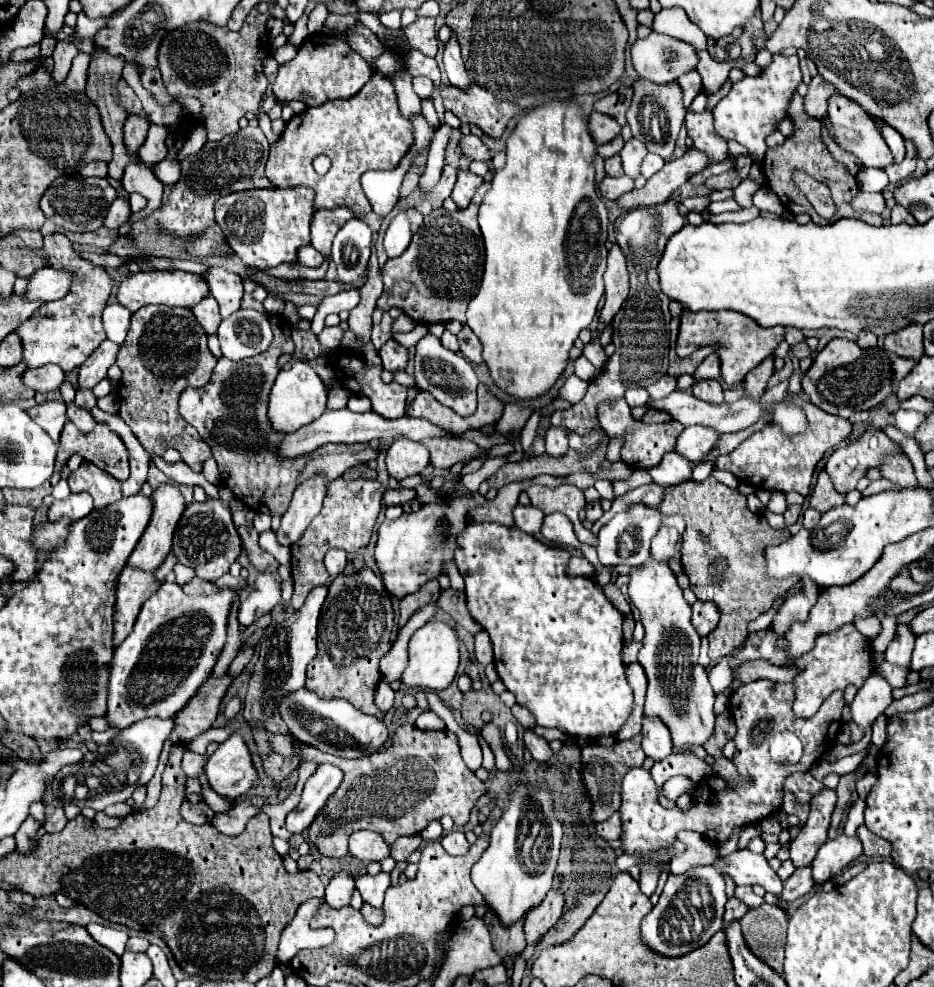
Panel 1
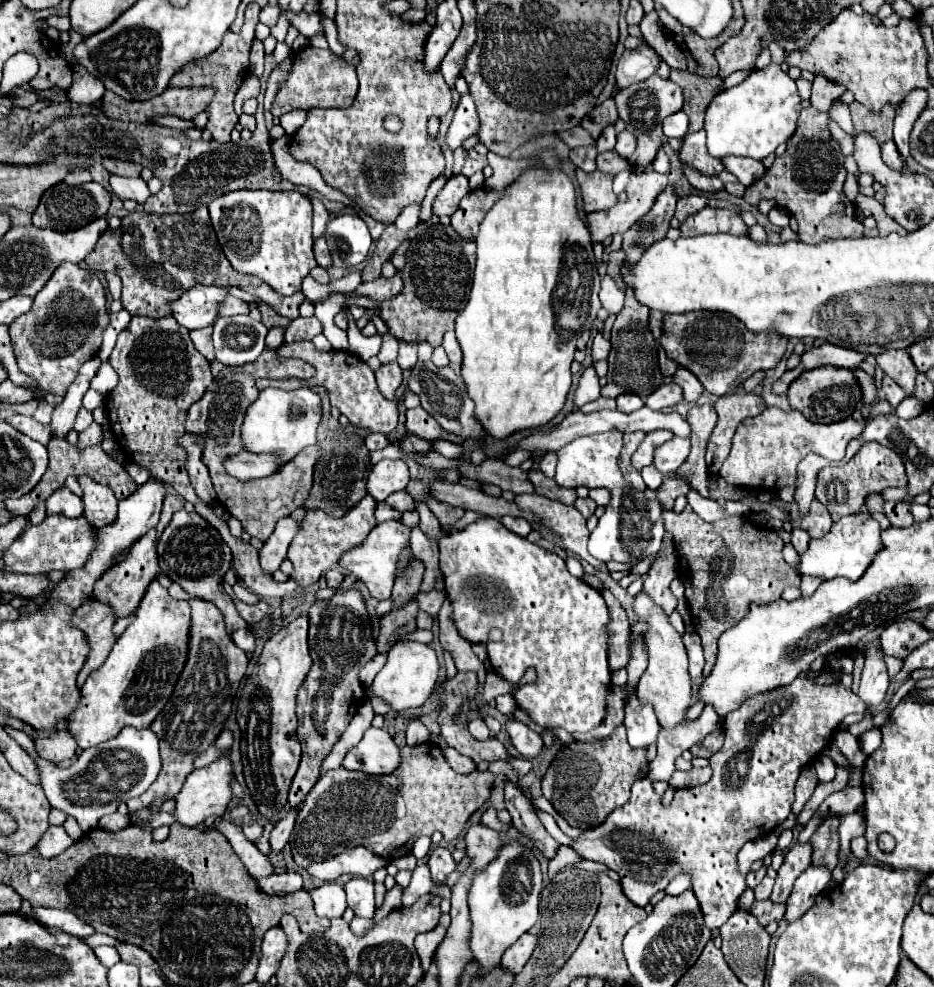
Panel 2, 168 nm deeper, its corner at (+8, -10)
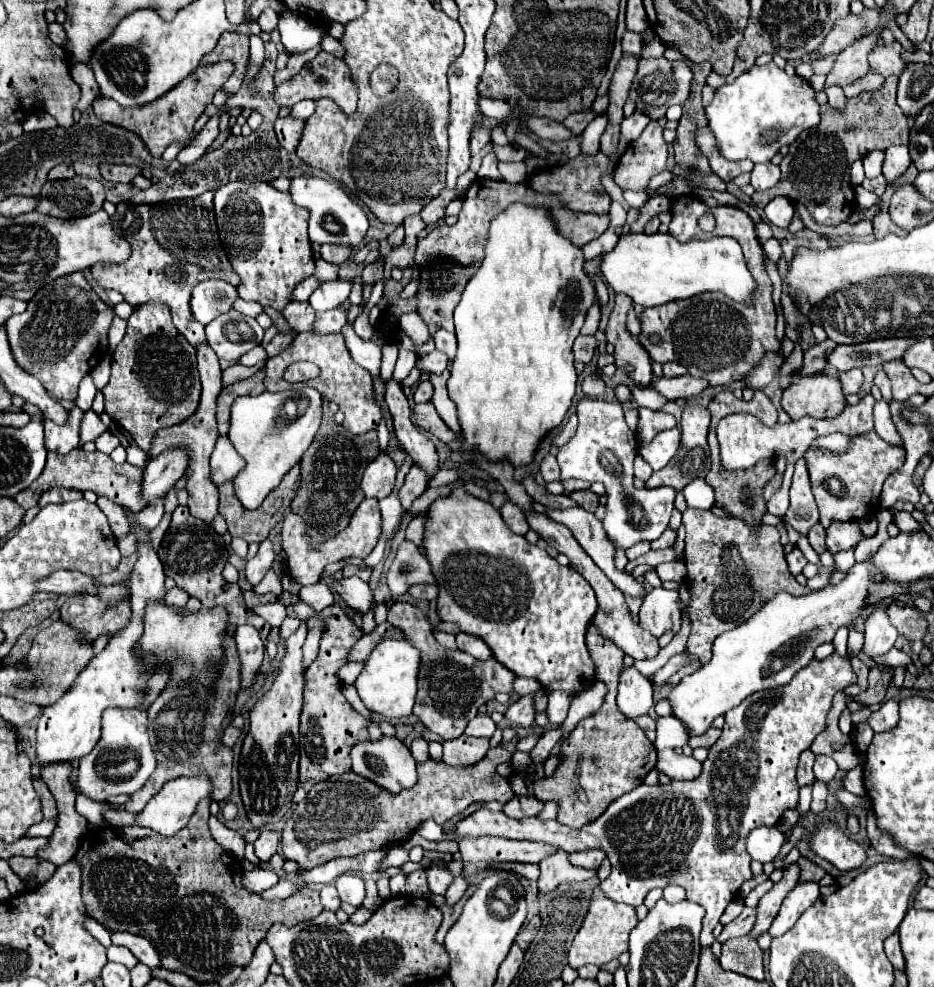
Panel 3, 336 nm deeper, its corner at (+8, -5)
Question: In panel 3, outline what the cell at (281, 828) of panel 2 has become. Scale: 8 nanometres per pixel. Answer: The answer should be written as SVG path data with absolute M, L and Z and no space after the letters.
M260 832L258 840L254 842L254 852L260 858L260 862L268 862L274 852L278 852L280 836L278 832Z

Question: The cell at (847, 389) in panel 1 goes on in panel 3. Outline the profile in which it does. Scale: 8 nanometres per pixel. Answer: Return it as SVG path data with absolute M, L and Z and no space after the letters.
M824 372L804 376L782 394L782 408L792 420L804 416L836 418L846 406L840 380Z

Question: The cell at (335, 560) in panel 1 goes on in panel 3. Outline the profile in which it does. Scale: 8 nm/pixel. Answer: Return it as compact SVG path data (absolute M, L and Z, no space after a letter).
M358 576L352 578L342 578L342 580L332 580L330 582L332 590L340 594L340 598L348 604L348 608L366 614L374 606L374 596L372 590L366 582L362 582Z

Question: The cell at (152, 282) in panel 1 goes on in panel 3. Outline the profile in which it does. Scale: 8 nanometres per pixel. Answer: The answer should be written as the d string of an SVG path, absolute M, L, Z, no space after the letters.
M204 280L194 288L192 294L192 314L200 324L210 324L220 314L228 312L238 298L238 292L232 284L224 280Z

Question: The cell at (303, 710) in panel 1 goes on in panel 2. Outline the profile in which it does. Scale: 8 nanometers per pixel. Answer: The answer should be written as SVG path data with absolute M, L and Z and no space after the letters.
M370 727L360 743L354 745L342 761L342 767L368 775L386 775L392 773L398 765L400 751L396 743L392 741L390 733L376 727Z

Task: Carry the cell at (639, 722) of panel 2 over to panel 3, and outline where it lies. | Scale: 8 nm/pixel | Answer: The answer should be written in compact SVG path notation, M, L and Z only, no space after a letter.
M622 666L618 684L618 708L626 718L648 714L654 706L652 684L634 666Z

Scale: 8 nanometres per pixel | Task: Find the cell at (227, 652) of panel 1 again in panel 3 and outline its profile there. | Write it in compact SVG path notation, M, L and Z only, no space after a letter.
M178 506L174 510L172 526L164 534L158 556L164 564L166 576L170 576L176 582L178 588L186 590L190 596L196 596L202 602L204 608L224 606L228 610L232 626L252 624L260 632L262 640L266 640L266 636L270 632L270 624L266 620L262 620L260 616L254 616L254 612L250 608L246 608L244 598L242 598L242 590L240 590L238 584L228 584L222 578L222 568L224 568L224 562L226 562L226 544L224 544L222 536L216 534L214 528L208 526L206 522L196 520L188 512L188 506Z

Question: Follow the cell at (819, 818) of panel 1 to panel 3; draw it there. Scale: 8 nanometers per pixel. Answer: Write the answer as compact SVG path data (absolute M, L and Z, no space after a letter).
M792 864L788 870L784 870L782 880L780 880L778 884L774 884L774 888L760 898L758 908L756 908L756 912L758 912L756 924L754 924L754 928L750 930L750 934L748 934L750 938L758 938L760 934L764 934L764 932L770 928L774 916L778 914L778 910L780 910L780 906L782 906L782 900L784 900L784 898L788 896L788 892L796 886L798 876L800 876L800 868L798 868L796 864Z

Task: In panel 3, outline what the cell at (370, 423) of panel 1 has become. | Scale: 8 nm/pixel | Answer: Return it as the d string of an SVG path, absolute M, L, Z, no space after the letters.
M220 436L216 442L216 448L210 456L210 480L212 480L212 484L220 486L224 482L230 482L240 472L242 466L244 466L244 460L236 454L228 436Z

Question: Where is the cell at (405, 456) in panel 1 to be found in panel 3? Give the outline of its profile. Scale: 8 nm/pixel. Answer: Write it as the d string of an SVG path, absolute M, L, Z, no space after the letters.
M380 454L374 458L364 472L364 478L360 482L360 488L366 498L384 498L392 492L394 480L396 480L396 464L390 460L388 454Z

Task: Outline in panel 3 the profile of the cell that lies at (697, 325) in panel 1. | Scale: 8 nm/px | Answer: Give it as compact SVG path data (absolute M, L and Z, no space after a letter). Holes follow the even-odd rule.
M694 194L676 196L670 200L672 222L668 226L668 232L680 242L708 240L714 236L736 238L744 250L748 270L752 270L752 276L756 278L756 298L752 298L752 306L740 306L738 302L724 298L724 294L698 294L696 298L688 298L688 302L668 302L668 306L646 308L638 316L642 326L638 342L644 346L644 350L648 350L648 356L654 362L660 364L676 362L688 368L688 374L696 378L706 378L710 380L712 386L720 386L744 378L762 360L766 352L780 350L780 342L776 340L776 308L772 302L772 282L764 268L766 254L756 238L752 218L740 208L732 206L708 208L706 204L696 200L698 198ZM706 212L712 212L716 218L716 228L712 232L702 232L698 226L698 218ZM652 332L656 332L662 338L660 346L654 346L648 340L648 334Z

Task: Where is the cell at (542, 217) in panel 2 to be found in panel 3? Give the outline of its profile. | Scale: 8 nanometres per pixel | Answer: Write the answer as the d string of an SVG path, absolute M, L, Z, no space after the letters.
M508 206L492 220L488 234L486 256L454 310L458 352L452 360L448 394L458 410L466 464L476 466L474 454L478 452L492 464L510 462L518 468L534 460L542 438L562 424L572 404L576 392L572 344L580 334L588 308L596 302L596 294L592 280L582 270L582 248L558 234L544 208Z

